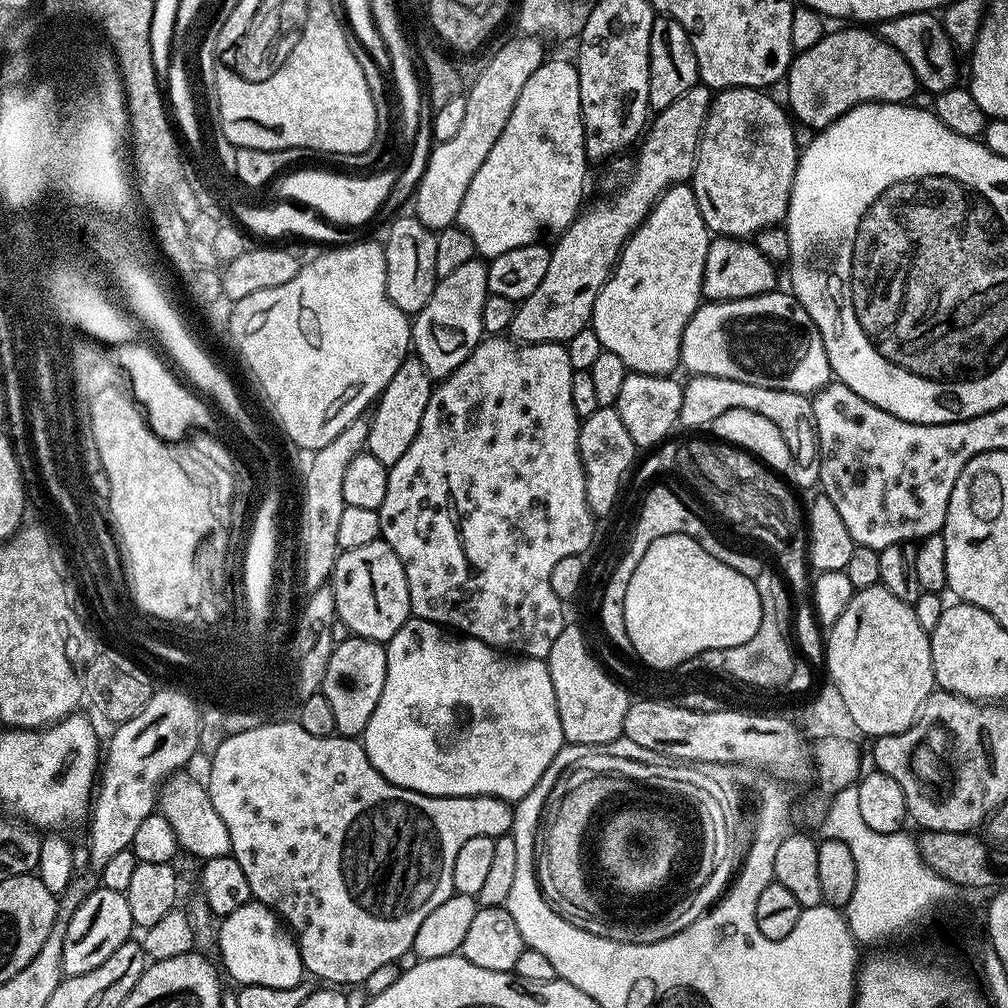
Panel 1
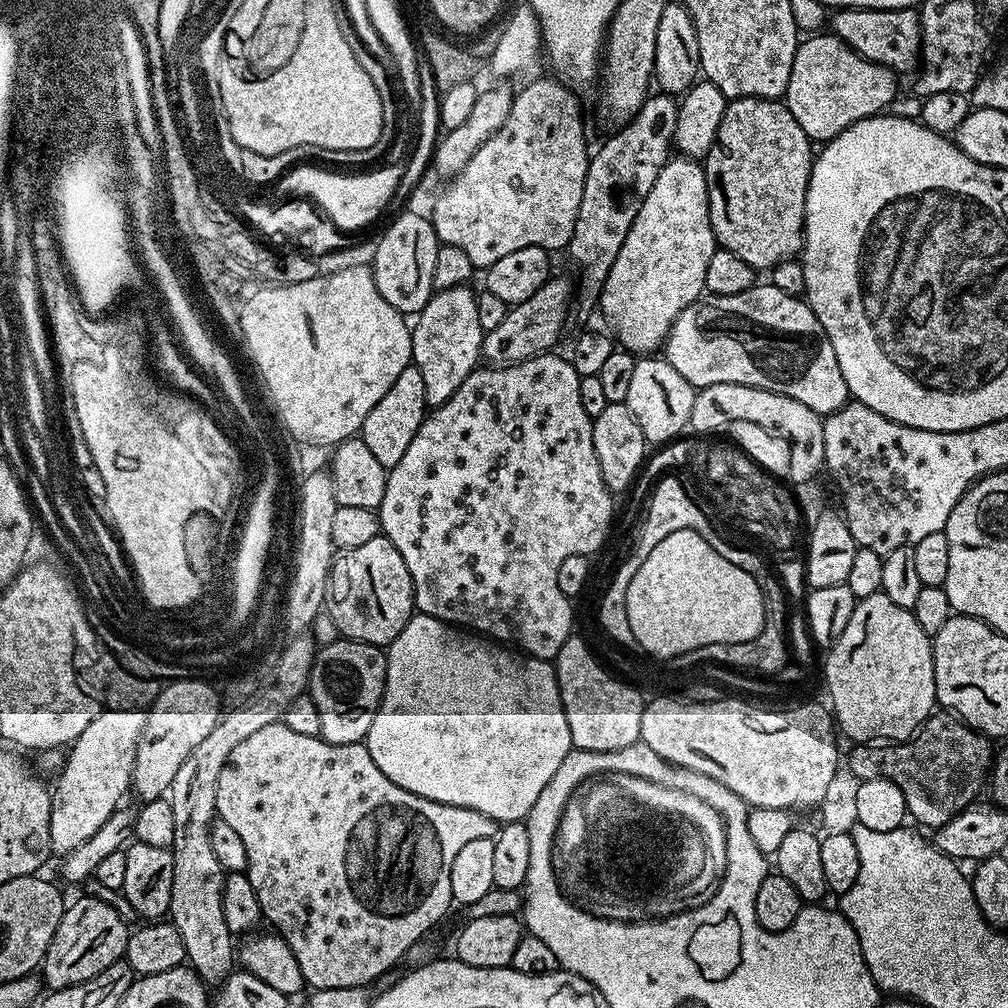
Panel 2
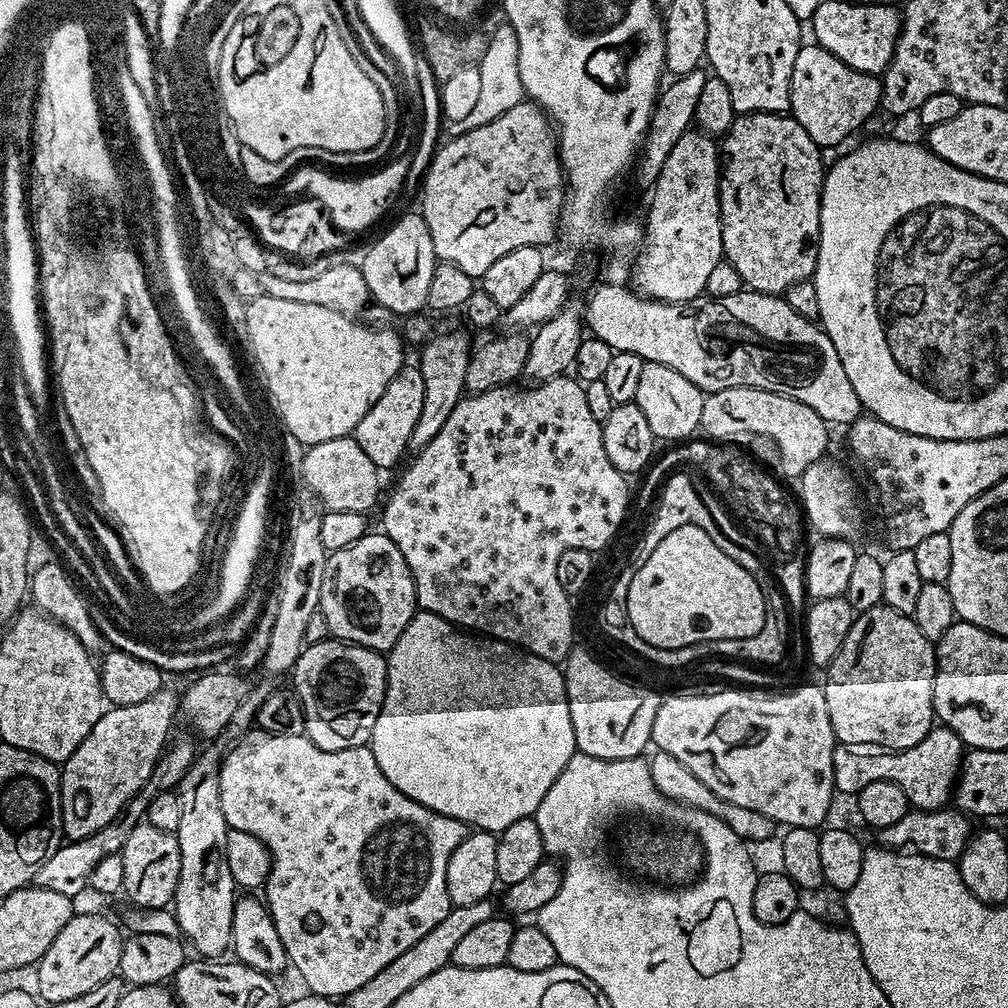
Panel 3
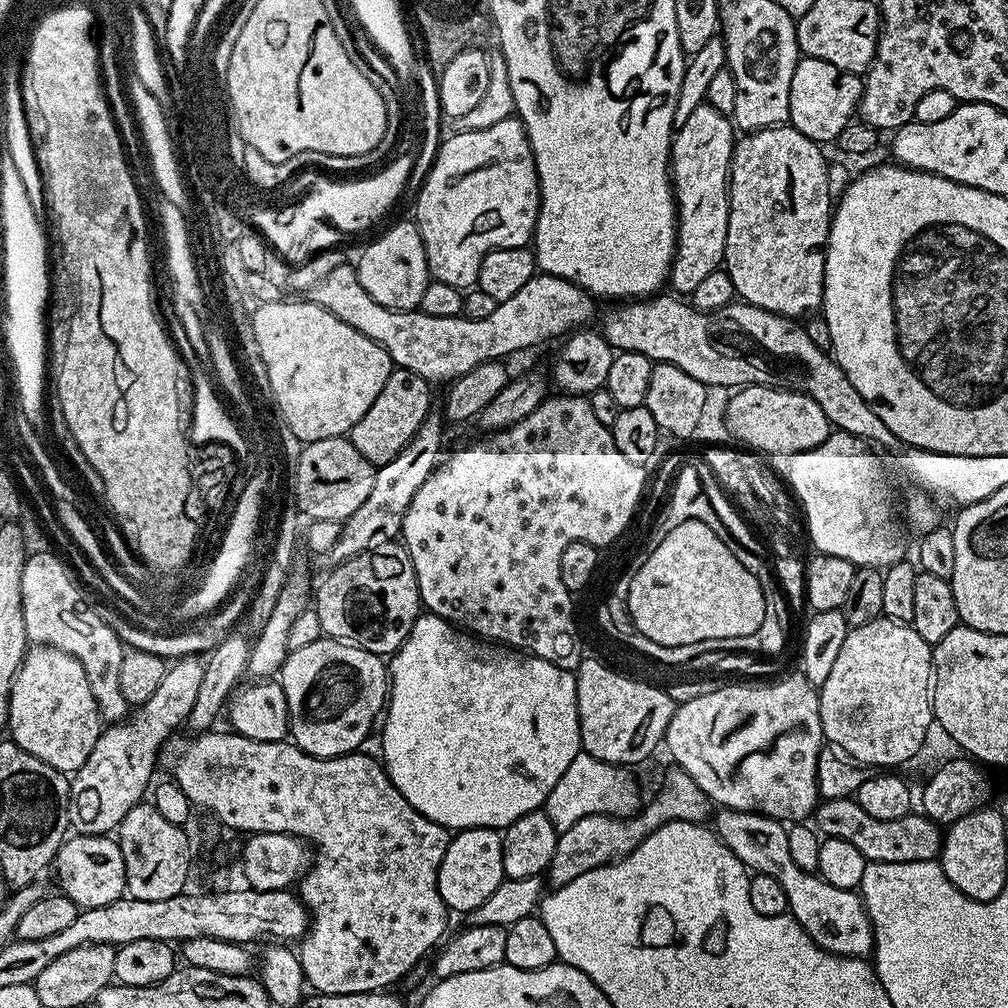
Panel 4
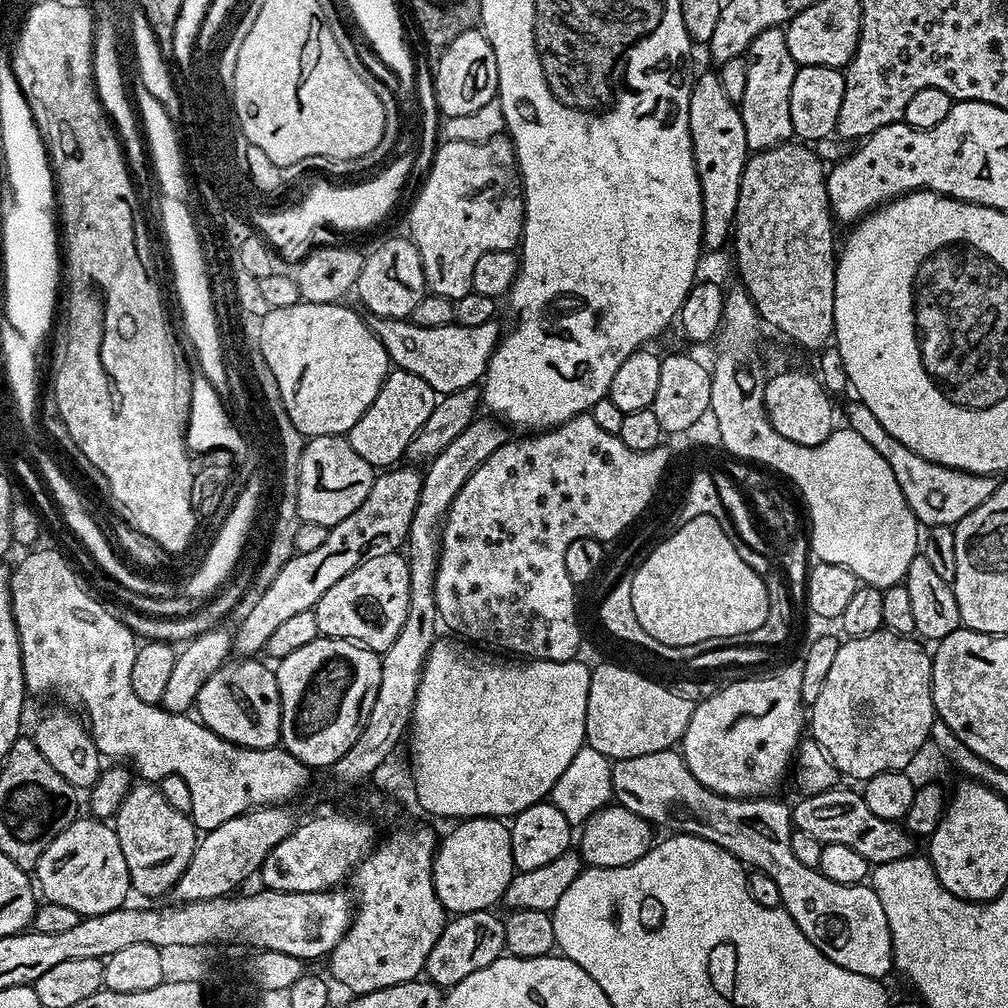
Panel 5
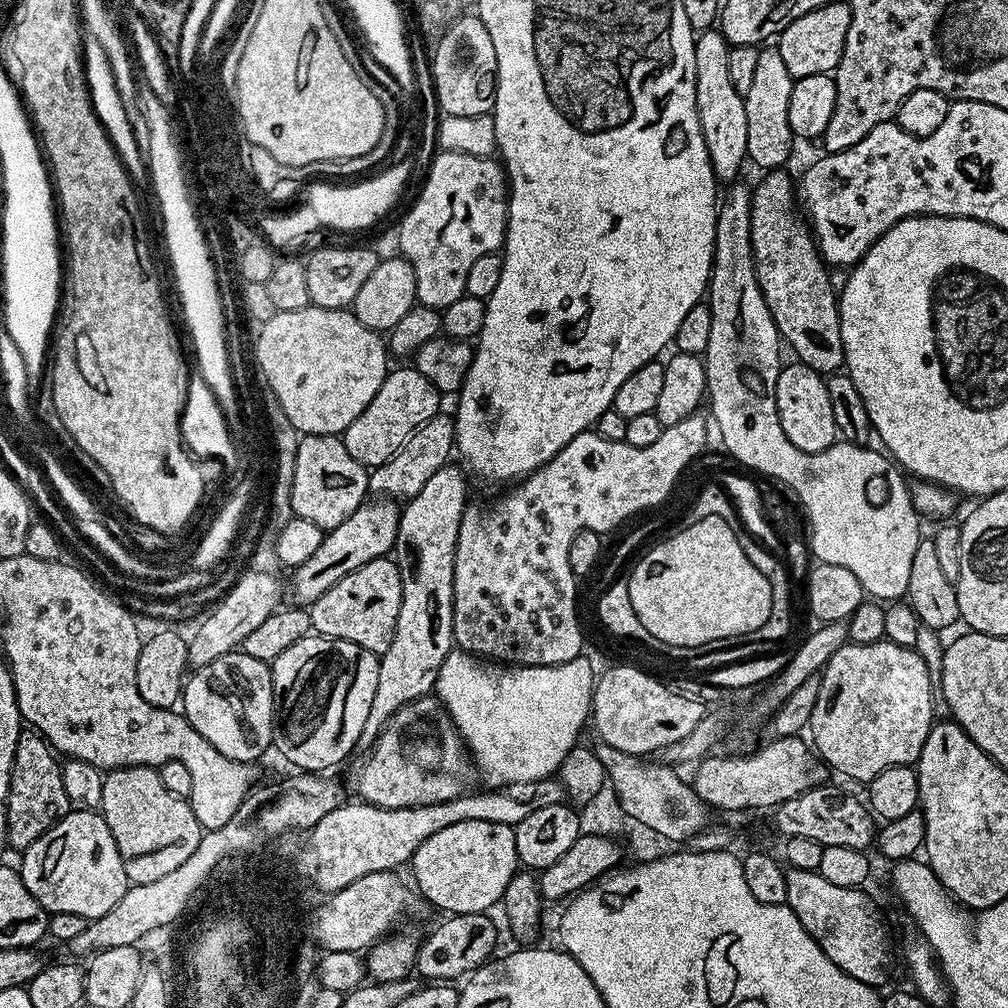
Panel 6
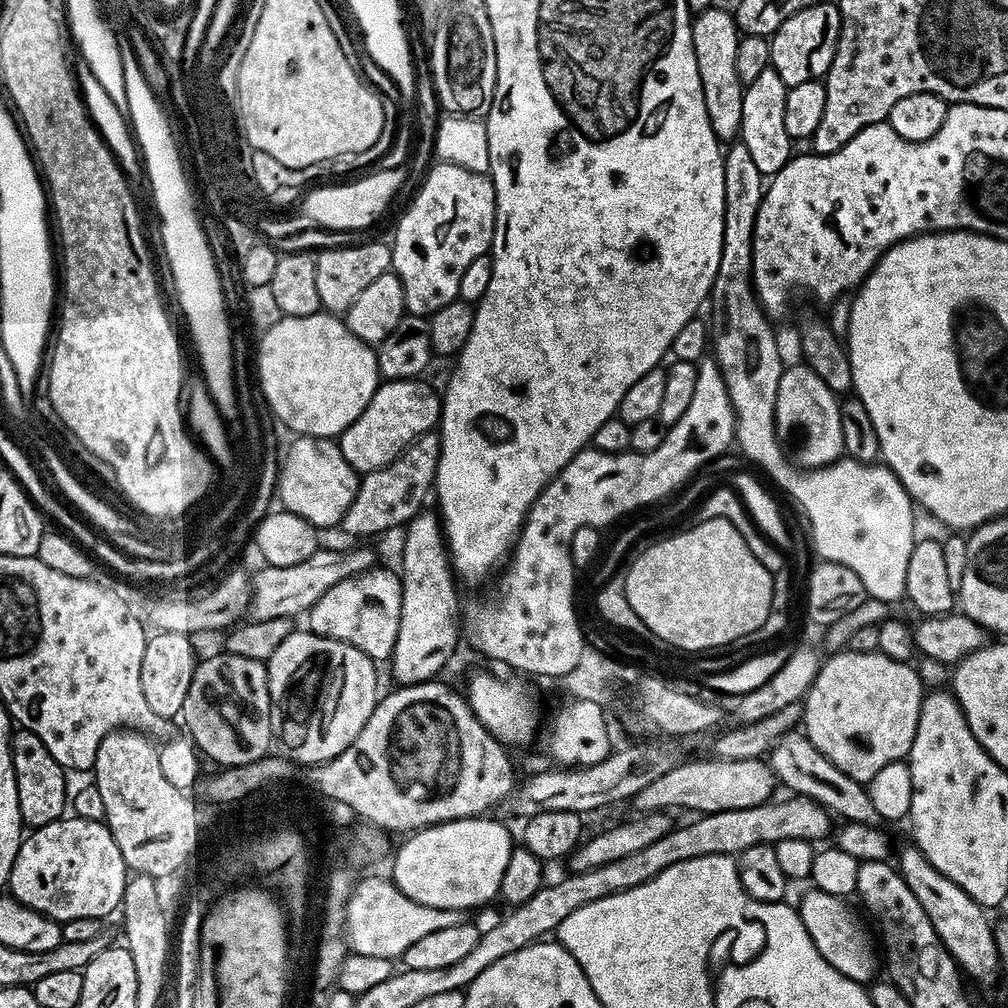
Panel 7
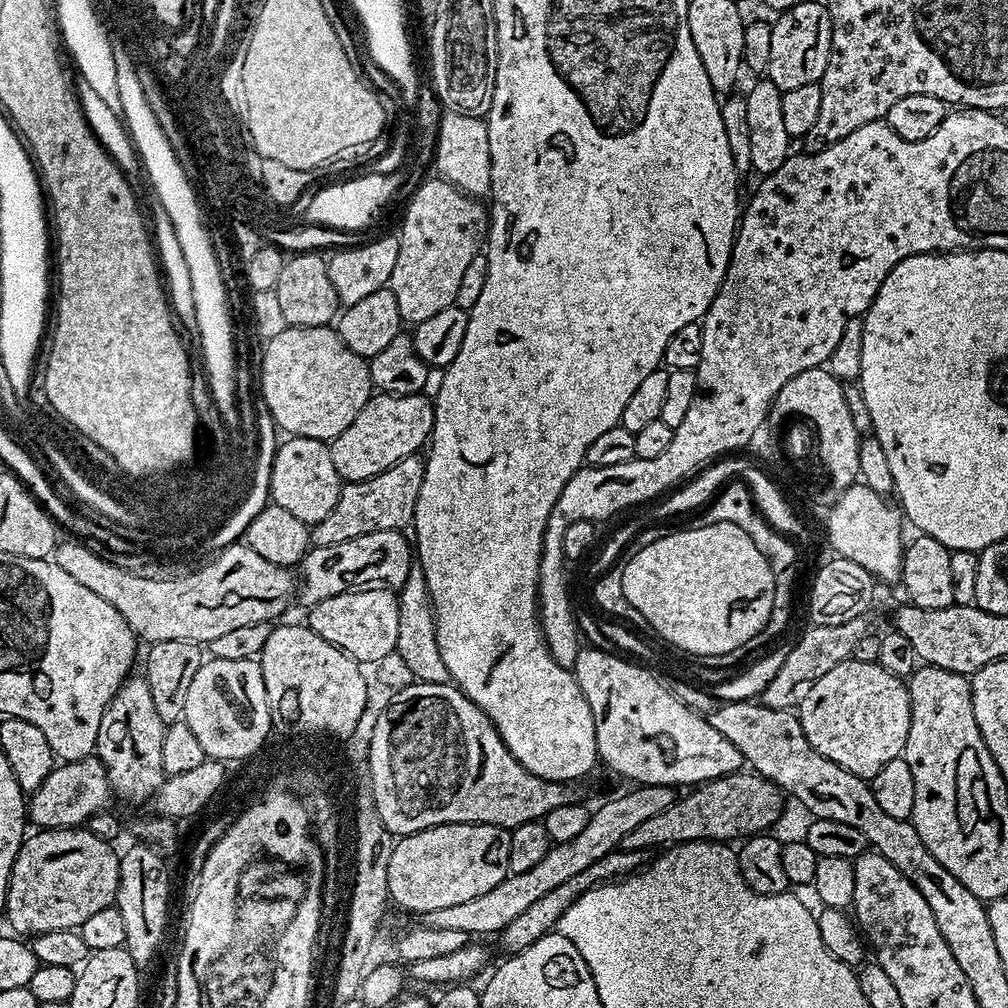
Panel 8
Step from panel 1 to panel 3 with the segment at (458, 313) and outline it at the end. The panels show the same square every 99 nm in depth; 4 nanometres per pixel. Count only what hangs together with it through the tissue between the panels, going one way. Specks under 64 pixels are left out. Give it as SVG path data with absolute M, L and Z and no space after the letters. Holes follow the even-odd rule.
M440 332L435 336L436 333L419 349L421 352L418 367L426 382L426 390L422 393L422 414L414 426L414 434L410 434L408 443L408 447L413 453L422 451L436 437L438 430L442 430L442 426L445 425L446 418L450 418L454 406L458 406L458 402L465 395L464 379L470 355L467 334L464 332Z

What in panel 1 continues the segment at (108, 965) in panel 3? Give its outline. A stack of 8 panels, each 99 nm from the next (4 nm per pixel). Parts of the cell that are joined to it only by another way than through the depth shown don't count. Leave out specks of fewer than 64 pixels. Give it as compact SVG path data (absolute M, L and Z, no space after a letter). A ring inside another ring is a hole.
M96 886L88 893L88 897L81 902L68 918L66 934L62 942L62 970L64 976L77 976L86 974L86 970L95 970L97 966L102 966L118 946L122 946L133 935L134 925L130 918L130 902L127 895L118 890L110 890L103 886Z

